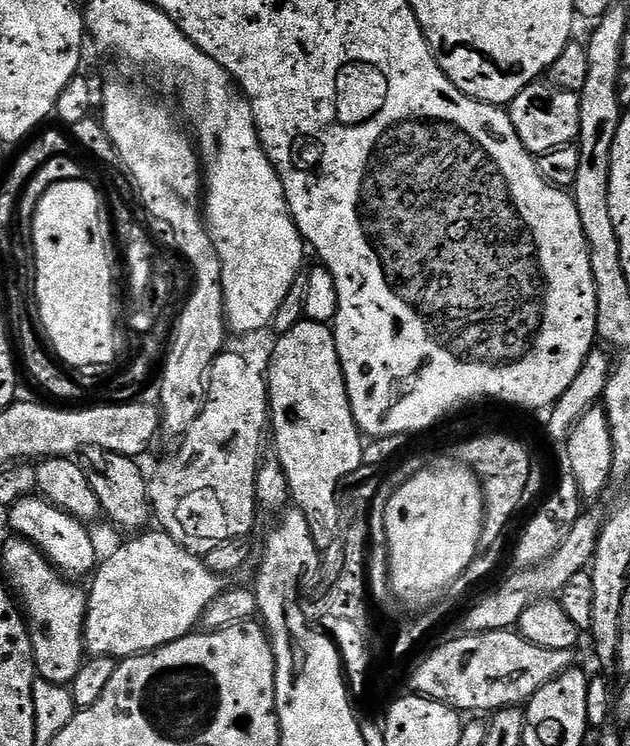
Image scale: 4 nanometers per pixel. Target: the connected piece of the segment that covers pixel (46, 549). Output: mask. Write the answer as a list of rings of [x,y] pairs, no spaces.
[[[39,494],[23,496],[18,503],[7,509],[8,524],[13,528],[15,535],[21,540],[29,540],[39,548],[56,571],[65,578],[91,577],[98,567],[96,544],[92,541],[89,525],[75,520],[66,510],[54,506]]]

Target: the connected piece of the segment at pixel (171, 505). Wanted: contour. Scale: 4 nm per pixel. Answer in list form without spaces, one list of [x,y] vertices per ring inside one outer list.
[[[225,350],[217,356],[216,361],[208,369],[208,379],[206,381],[206,395],[204,398],[204,409],[198,414],[198,418],[194,418],[194,422],[179,437],[176,453],[157,470],[151,474],[148,483],[148,496],[151,504],[151,511],[154,513],[155,523],[160,524],[159,527],[168,533],[170,538],[174,538],[174,542],[178,542],[188,552],[194,552],[197,556],[203,558],[207,552],[214,550],[214,546],[218,546],[227,540],[239,540],[247,537],[247,532],[256,524],[256,512],[258,513],[258,505],[256,502],[256,475],[260,469],[262,459],[262,451],[260,452],[260,443],[263,442],[264,436],[266,440],[266,429],[270,424],[270,401],[268,398],[268,382],[263,371],[260,372],[247,360],[244,356],[239,356],[236,352]]]

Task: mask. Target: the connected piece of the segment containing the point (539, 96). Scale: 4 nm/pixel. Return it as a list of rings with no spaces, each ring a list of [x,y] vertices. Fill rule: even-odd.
[[[547,82],[528,84],[513,98],[506,108],[509,118],[522,138],[522,146],[539,158],[547,152],[567,148],[580,134],[580,98],[575,92],[567,92]]]

